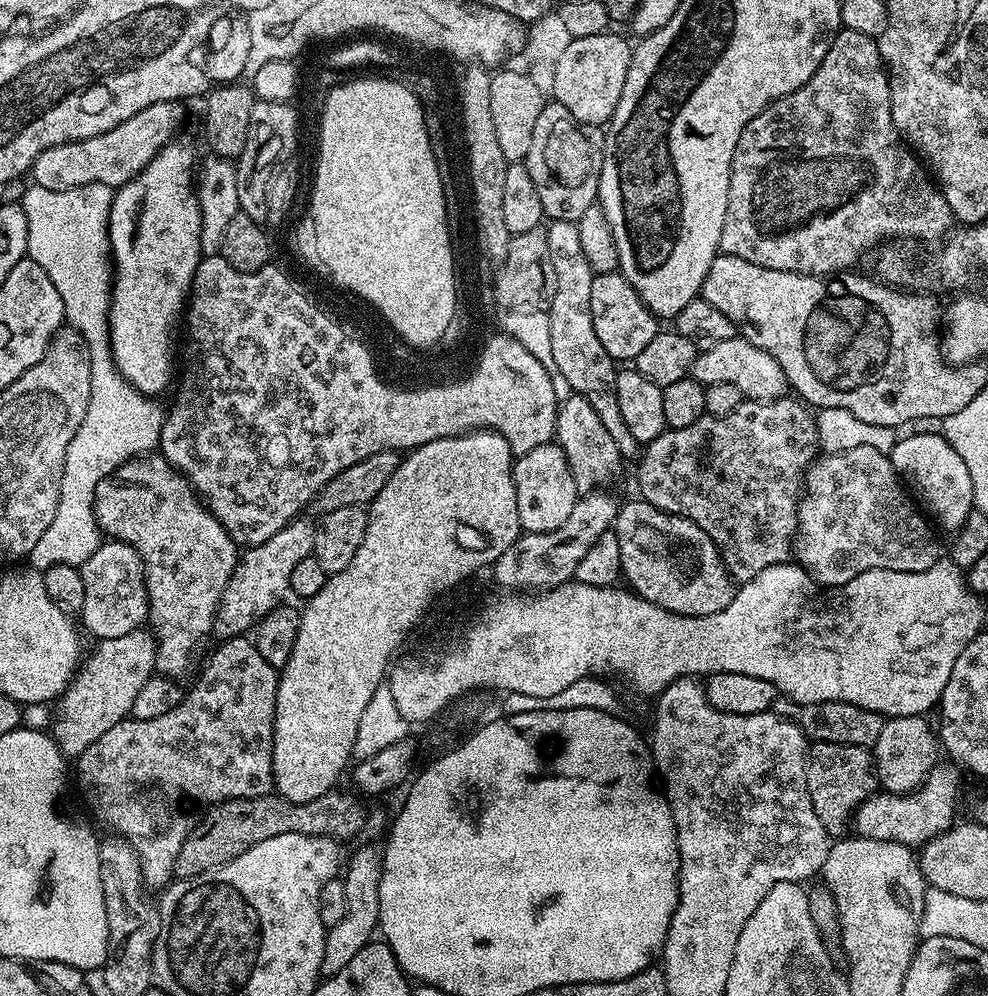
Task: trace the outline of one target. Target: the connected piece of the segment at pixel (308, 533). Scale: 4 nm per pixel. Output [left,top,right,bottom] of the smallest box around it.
[214,519,317,637]

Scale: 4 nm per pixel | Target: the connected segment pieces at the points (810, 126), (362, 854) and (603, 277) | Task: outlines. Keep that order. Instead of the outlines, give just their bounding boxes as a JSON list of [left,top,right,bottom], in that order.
[[720,27,954,276],[320,844,384,978],[590,272,658,361]]

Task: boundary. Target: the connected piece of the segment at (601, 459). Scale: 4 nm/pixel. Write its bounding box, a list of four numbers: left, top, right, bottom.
[555,394,622,493]

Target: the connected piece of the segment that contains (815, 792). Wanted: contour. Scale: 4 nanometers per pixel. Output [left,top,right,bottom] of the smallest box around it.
[804,740,878,837]

